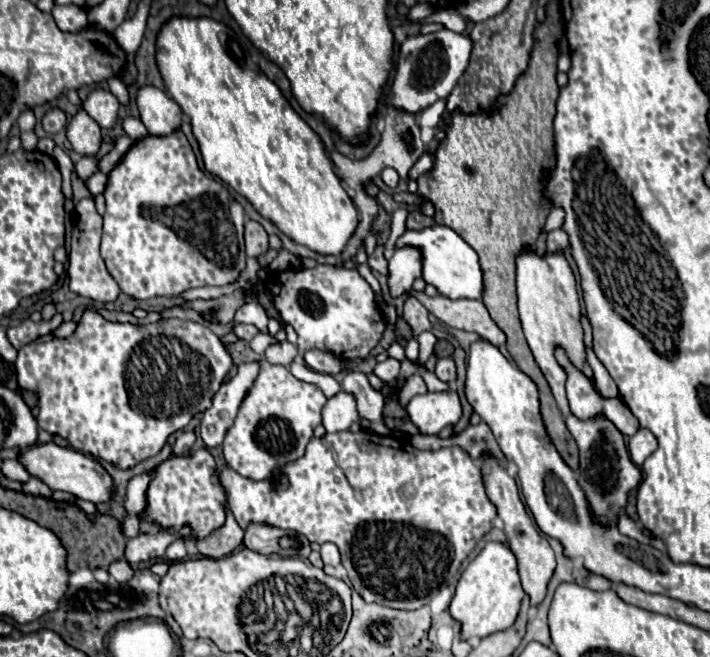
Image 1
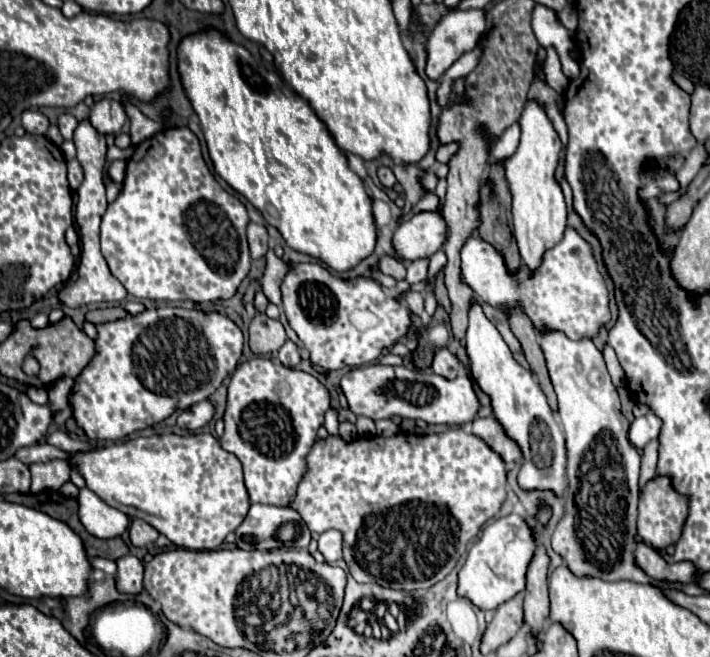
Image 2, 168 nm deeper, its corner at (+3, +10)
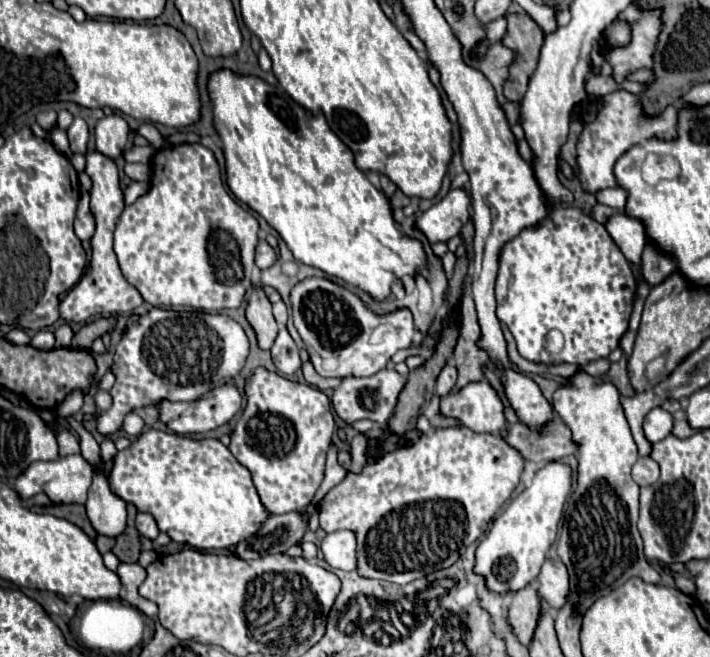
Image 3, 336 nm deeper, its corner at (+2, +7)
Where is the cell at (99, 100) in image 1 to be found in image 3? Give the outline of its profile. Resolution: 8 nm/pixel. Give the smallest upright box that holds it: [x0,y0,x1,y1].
[94,114,128,158]

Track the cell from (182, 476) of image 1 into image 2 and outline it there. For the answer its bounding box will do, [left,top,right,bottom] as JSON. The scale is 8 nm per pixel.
[71,435,249,551]

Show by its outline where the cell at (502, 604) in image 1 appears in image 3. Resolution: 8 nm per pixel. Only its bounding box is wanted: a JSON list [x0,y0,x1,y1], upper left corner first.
[474,462,572,594]

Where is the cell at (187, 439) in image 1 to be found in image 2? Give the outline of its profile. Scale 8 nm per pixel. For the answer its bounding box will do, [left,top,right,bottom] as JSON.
[177,399,215,429]

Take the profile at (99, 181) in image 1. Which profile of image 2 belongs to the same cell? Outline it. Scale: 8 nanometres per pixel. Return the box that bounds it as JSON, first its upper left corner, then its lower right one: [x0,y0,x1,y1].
[109,161,127,183]

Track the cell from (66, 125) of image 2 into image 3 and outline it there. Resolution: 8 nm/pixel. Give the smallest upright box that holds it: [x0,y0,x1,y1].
[66,118,88,154]

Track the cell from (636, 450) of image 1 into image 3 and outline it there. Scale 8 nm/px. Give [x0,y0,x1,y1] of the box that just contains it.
[644,408,672,444]

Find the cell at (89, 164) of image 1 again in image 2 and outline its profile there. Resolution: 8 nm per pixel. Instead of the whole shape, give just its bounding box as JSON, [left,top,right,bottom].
[67,158,84,190]

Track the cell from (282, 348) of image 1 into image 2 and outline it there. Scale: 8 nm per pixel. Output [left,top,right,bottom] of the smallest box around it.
[249,313,287,355]

